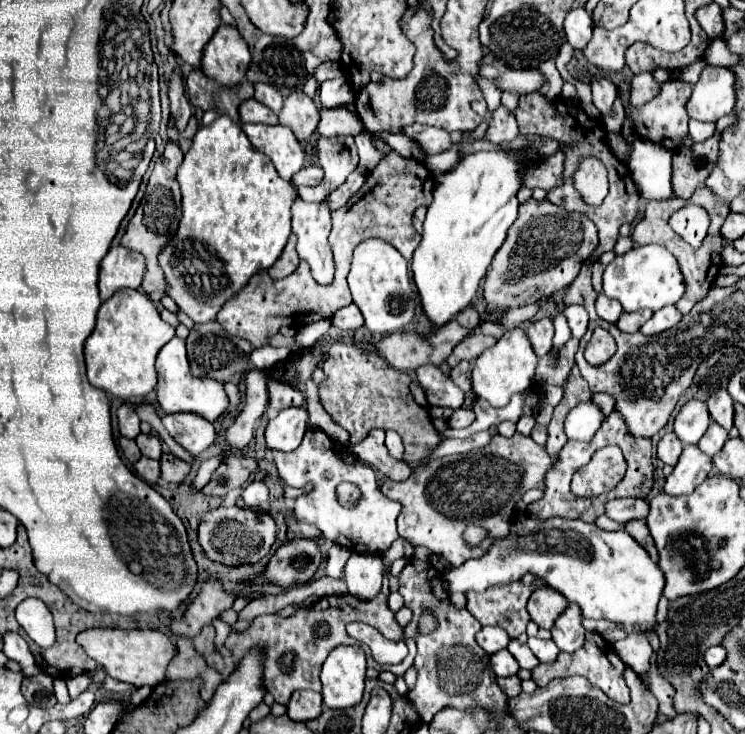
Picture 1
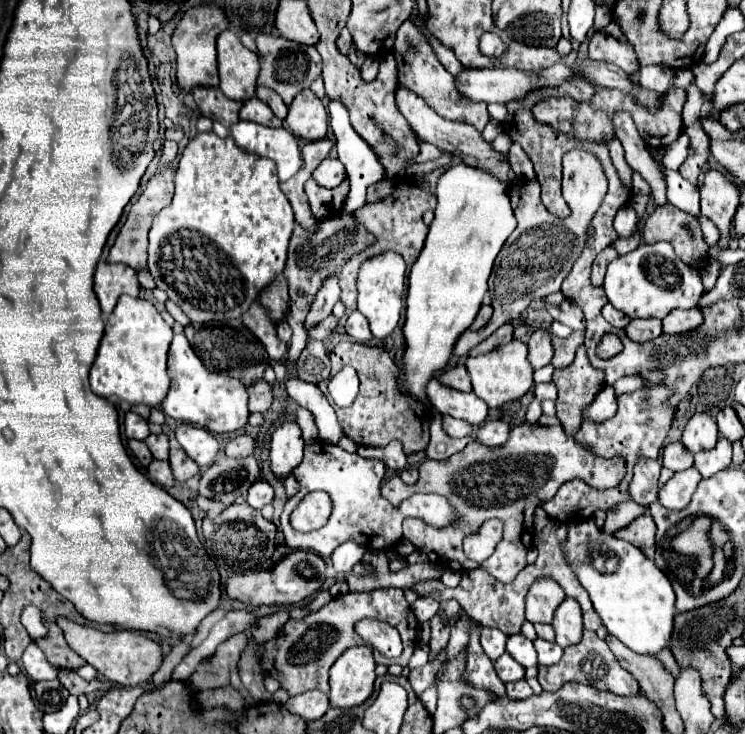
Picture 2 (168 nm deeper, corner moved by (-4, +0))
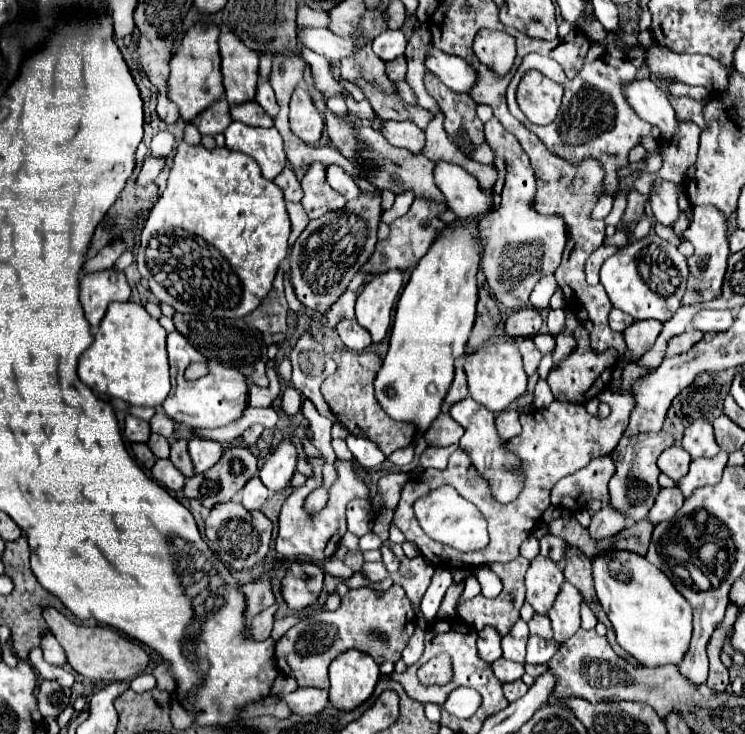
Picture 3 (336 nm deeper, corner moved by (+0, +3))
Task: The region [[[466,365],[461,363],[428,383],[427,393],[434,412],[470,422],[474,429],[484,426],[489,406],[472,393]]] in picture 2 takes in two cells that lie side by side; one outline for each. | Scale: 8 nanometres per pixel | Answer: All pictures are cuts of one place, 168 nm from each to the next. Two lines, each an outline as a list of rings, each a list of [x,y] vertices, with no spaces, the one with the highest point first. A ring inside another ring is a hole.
[[[461,363],[449,371],[444,371],[441,377],[438,377],[438,381],[449,389],[460,391],[460,392],[472,392],[471,381],[469,381],[469,375],[466,365]]]
[[[437,378],[428,383],[427,393],[434,412],[470,422],[474,429],[486,423],[490,407],[475,393],[449,389]]]

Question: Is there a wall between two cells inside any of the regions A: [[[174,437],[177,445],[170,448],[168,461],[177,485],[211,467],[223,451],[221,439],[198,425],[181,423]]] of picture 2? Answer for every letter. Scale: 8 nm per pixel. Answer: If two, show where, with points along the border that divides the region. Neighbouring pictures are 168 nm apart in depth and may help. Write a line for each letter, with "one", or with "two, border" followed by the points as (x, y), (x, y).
A: two, border (177, 445), (189, 457), (202, 469)

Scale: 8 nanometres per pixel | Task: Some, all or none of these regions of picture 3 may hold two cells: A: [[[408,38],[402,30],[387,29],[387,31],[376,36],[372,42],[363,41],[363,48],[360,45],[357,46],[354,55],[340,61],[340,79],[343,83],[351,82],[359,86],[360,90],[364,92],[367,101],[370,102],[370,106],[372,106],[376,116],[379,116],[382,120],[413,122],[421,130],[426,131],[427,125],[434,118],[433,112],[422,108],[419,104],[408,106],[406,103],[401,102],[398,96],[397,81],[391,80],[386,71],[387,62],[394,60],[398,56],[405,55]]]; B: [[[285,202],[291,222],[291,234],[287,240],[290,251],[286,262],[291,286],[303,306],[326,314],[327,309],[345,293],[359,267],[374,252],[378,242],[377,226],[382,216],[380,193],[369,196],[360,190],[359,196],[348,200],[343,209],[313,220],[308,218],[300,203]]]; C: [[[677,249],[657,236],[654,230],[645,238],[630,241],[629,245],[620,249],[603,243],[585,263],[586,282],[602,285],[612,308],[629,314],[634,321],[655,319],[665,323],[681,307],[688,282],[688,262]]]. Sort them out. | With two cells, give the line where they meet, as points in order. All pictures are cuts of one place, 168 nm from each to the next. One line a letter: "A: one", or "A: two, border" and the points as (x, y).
A: two, border (371, 42), (371, 49), (385, 63)
B: two, border (311, 220), (300, 232), (290, 246), (290, 249)
C: two, border (617, 248), (600, 266), (598, 272), (600, 284)

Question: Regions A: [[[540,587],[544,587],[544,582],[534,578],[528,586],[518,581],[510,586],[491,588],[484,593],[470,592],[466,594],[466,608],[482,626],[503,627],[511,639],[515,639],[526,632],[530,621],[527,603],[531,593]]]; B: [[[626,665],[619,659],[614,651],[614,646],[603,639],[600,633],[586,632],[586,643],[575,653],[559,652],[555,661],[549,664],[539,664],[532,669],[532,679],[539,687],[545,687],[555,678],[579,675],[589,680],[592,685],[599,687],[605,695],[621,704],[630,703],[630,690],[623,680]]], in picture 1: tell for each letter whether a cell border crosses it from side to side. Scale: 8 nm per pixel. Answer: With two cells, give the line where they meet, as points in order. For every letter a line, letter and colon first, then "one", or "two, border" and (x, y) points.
A: one
B: one

